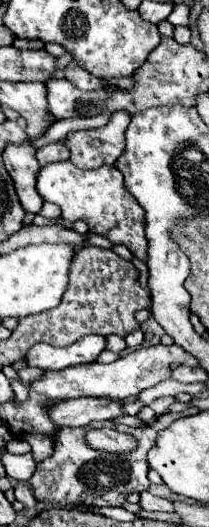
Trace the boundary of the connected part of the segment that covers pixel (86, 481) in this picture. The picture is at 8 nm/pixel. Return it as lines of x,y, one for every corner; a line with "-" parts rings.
162,414
154,424
146,428
124,428
126,434
138,440
138,446
124,454
124,458
106,458
106,452
94,450
86,442
86,432
90,428
60,428
56,434
54,454
42,460
28,480
36,500
50,504
88,504
88,506
122,506
130,492
144,492
150,486
148,480
148,460
146,454
154,446
156,432
174,422
178,414

